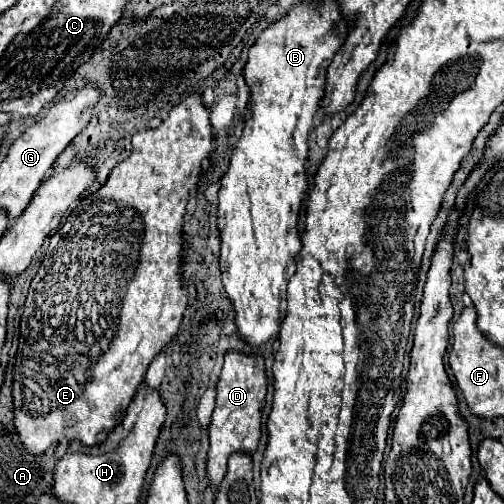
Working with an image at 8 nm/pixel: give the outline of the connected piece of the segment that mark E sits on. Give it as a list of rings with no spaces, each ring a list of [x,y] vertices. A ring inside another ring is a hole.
[[[191,95],[183,103],[171,109],[169,117],[157,127],[157,129],[147,129],[139,131],[133,135],[133,155],[127,161],[121,161],[105,181],[105,185],[83,197],[79,201],[79,215],[75,217],[75,211],[67,215],[65,223],[59,227],[59,231],[49,239],[49,247],[45,253],[45,259],[31,281],[27,301],[23,307],[23,317],[21,317],[21,339],[17,347],[17,357],[15,357],[15,369],[13,369],[13,427],[15,435],[19,437],[21,445],[31,453],[31,455],[43,455],[49,453],[57,443],[61,441],[79,441],[81,445],[95,447],[103,443],[125,417],[129,403],[133,401],[139,383],[145,377],[145,371],[149,363],[155,359],[155,355],[177,335],[181,317],[187,305],[187,291],[181,287],[181,247],[183,247],[183,237],[181,237],[181,227],[183,227],[183,215],[185,215],[185,203],[187,197],[197,189],[199,185],[199,171],[201,171],[201,159],[209,157],[213,151],[213,135],[211,135],[211,123],[209,123],[209,109],[203,105],[201,95]],[[129,259],[135,259],[135,267],[131,267],[131,283],[129,283]]]

